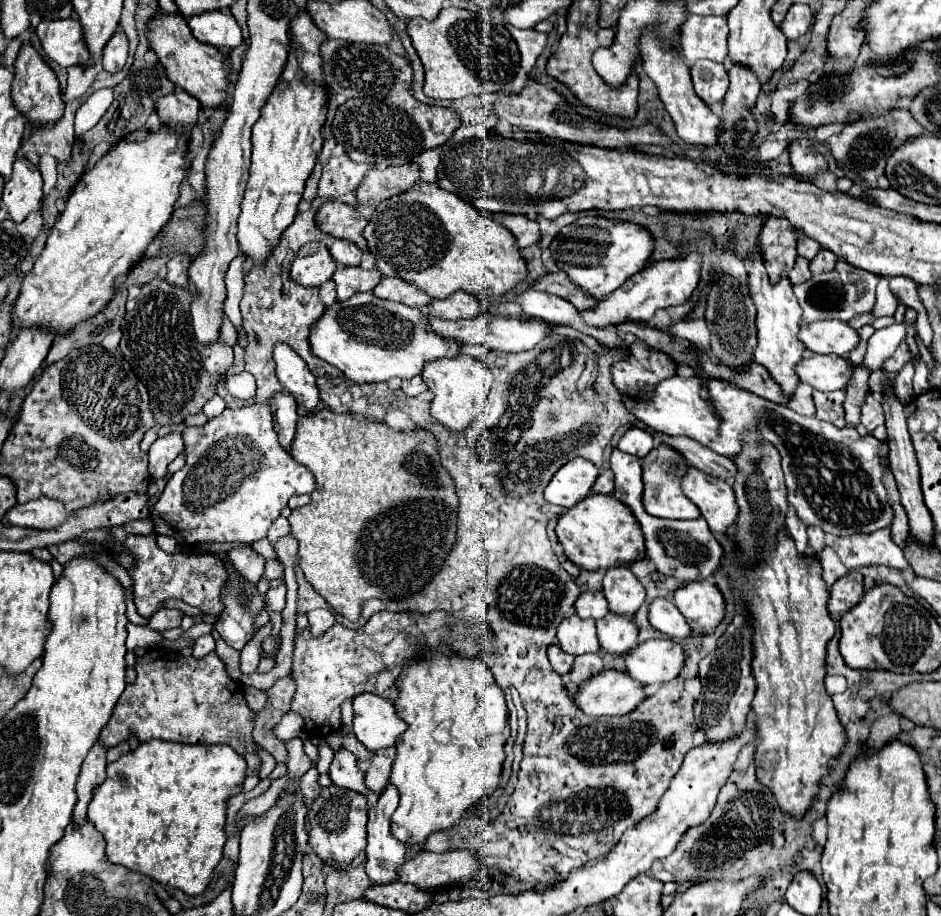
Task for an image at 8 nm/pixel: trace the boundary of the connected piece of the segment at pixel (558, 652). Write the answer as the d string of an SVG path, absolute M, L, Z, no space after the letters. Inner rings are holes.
M551 645L551 647L547 649L547 655L549 655L549 661L551 661L553 669L555 669L559 675L567 675L567 673L571 671L575 657L569 655L569 653L565 653L559 645Z

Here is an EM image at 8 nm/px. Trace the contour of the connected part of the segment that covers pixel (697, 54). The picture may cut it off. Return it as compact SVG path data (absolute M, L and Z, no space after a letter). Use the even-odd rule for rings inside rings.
M689 15L679 29L679 47L687 61L711 59L723 63L727 57L727 17Z

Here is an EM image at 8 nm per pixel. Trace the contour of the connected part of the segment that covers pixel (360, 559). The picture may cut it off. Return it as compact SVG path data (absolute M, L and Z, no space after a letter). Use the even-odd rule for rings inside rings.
M321 409L315 411L311 415L303 415L299 417L299 425L297 425L297 435L291 447L291 455L295 461L299 461L301 465L305 465L317 481L317 489L311 495L311 503L299 509L293 509L289 523L291 523L291 533L297 537L299 541L299 567L305 573L305 579L313 585L313 589L343 617L347 617L349 621L359 621L361 617L361 609L363 603L369 599L383 599L383 601L397 601L397 599L407 599L411 595L417 595L419 591L423 591L423 587L429 583L429 579L433 575L437 575L443 569L445 563L445 555L455 547L457 543L457 493L455 493L455 483L449 475L449 471L441 465L441 457L439 457L439 447L435 437L425 431L425 429L417 429L413 433L399 433L393 431L387 425L379 425L379 423L367 423L365 419L353 419L349 413L337 415L331 413L329 409ZM341 437L347 437L347 445L341 441Z

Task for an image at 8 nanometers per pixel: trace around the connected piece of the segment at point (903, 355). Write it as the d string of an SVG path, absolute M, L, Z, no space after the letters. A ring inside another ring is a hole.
M901 343L901 345L897 347L897 351L893 353L893 357L891 357L891 359L887 359L887 363L885 363L883 371L899 373L899 371L909 363L909 361L911 361L911 351L909 351L907 343Z

